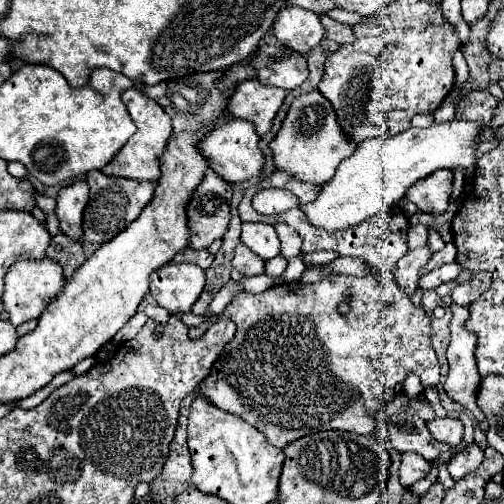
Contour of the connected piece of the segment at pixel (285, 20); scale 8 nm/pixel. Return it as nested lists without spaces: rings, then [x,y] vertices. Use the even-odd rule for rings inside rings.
[[[290,6],[280,10],[272,26],[272,34],[276,34],[276,38],[290,50],[306,54],[324,38],[324,26],[318,14]]]

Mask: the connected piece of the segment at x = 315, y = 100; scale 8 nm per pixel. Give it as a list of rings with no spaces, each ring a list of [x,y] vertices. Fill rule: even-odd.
[[[314,90],[298,96],[292,102],[282,130],[270,142],[270,150],[274,154],[276,168],[294,174],[302,182],[326,184],[336,174],[336,166],[354,154],[356,146],[344,138],[344,130],[340,130],[340,122],[336,122],[336,112],[332,110],[328,98]]]

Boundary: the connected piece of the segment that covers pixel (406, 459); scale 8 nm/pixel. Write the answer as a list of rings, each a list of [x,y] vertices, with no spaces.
[[[402,454],[400,464],[400,482],[410,488],[414,482],[426,478],[430,474],[430,462],[426,462],[418,454]]]

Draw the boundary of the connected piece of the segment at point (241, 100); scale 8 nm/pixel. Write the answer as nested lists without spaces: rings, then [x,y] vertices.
[[[252,78],[236,86],[228,102],[228,110],[236,118],[244,118],[252,122],[258,134],[264,136],[272,128],[272,122],[286,96],[288,96],[288,90],[264,86],[256,78]]]

